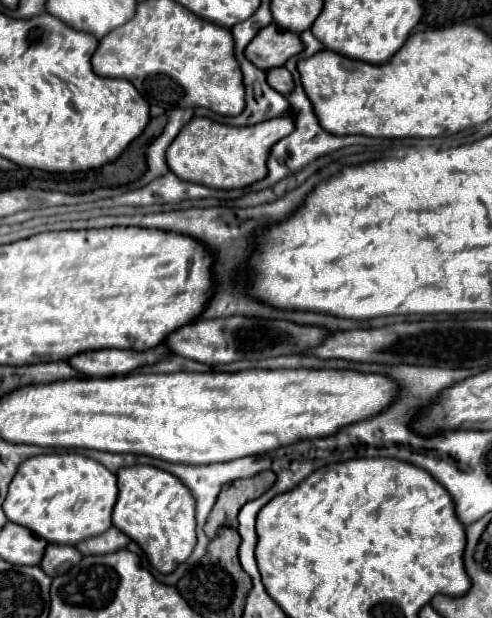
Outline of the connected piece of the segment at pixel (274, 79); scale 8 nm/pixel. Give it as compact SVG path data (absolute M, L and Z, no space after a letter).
M271 68L267 70L267 84L277 90L279 94L289 94L293 90L293 78L287 68Z

